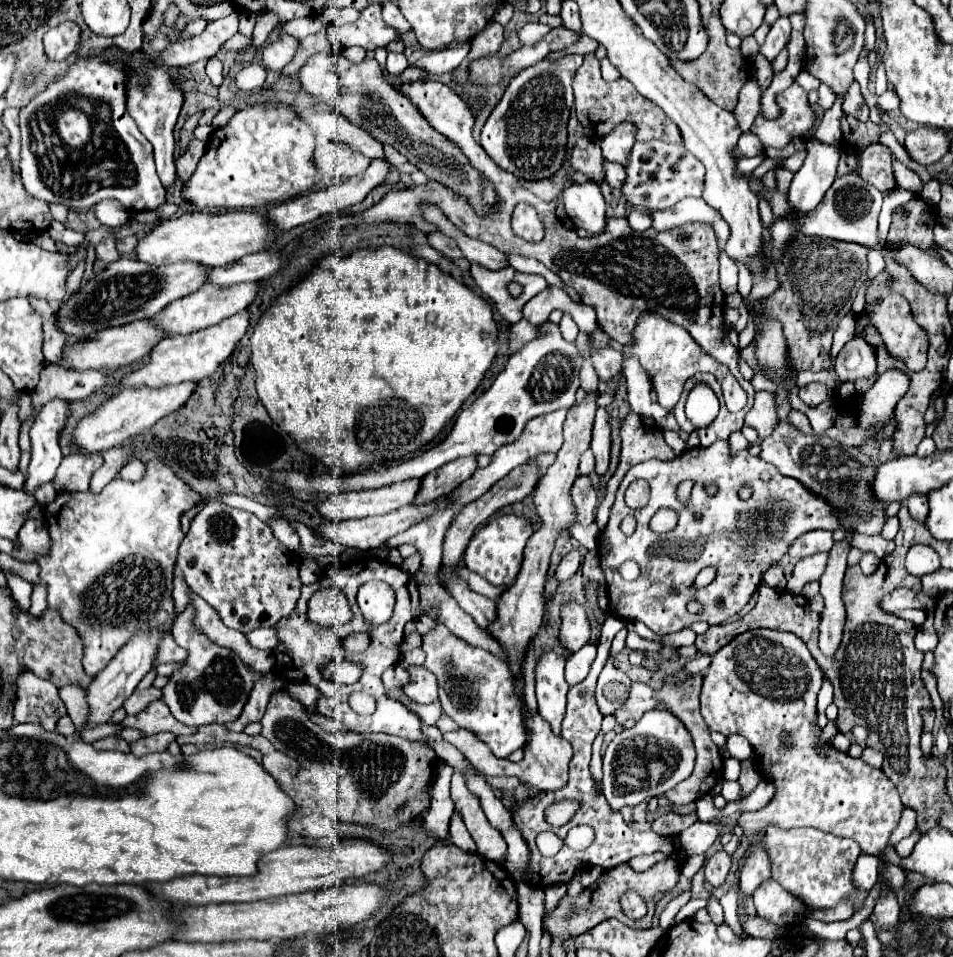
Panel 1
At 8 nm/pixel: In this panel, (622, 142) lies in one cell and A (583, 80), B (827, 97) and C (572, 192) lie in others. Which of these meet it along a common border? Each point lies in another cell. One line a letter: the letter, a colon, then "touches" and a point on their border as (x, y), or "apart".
A: touches (620, 123)
B: apart
C: apart

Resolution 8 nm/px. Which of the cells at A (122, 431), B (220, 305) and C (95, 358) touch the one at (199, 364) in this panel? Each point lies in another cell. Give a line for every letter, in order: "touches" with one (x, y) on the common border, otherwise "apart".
A: touches (154, 387)
B: touches (207, 326)
C: touches (155, 344)

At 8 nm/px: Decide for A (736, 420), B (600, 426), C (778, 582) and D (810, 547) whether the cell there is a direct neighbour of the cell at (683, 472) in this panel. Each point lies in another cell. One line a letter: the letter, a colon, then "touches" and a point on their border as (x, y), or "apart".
A: touches (713, 442)
B: apart
C: touches (767, 569)
D: touches (806, 533)

